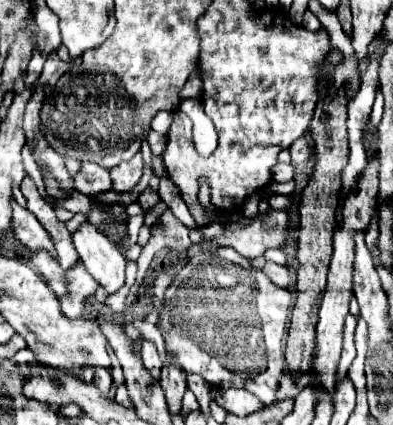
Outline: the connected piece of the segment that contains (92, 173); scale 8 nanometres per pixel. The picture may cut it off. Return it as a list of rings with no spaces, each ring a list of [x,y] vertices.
[[[82,161],[80,171],[72,179],[74,179],[76,189],[84,195],[98,195],[112,189],[112,179],[110,179],[108,169],[92,161]]]

